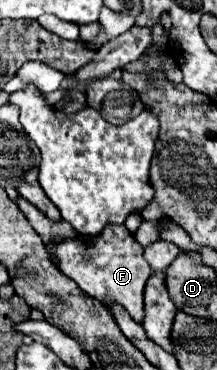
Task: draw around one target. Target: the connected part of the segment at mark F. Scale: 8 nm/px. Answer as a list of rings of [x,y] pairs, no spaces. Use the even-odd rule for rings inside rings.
[[[107,224],[99,236],[75,236],[47,244],[49,256],[57,260],[59,270],[75,280],[83,292],[97,298],[105,306],[121,304],[135,322],[143,320],[143,288],[151,276],[151,266],[143,258],[143,246],[123,224]]]

